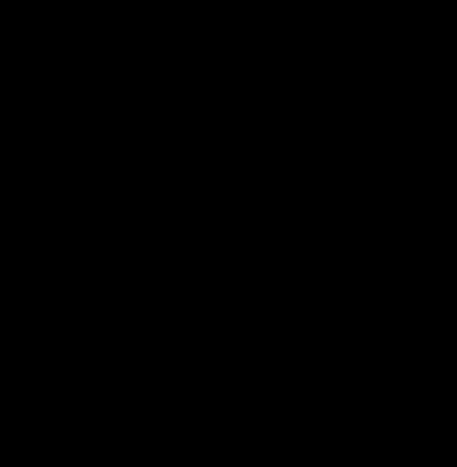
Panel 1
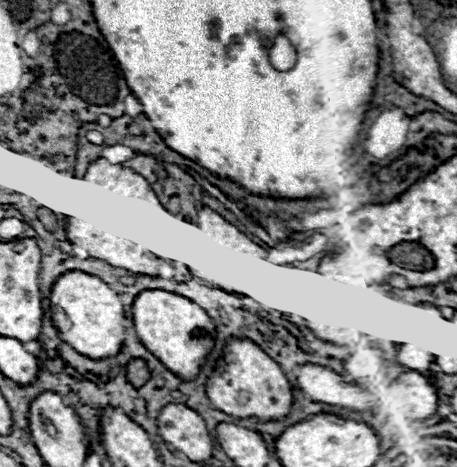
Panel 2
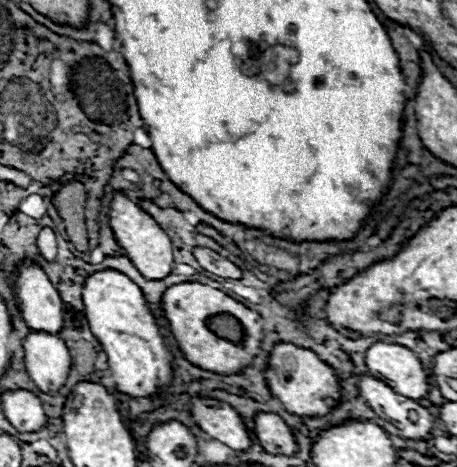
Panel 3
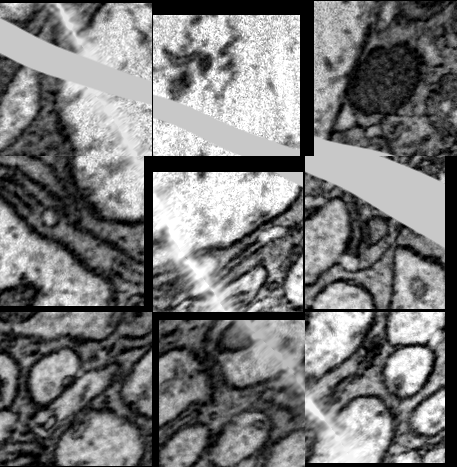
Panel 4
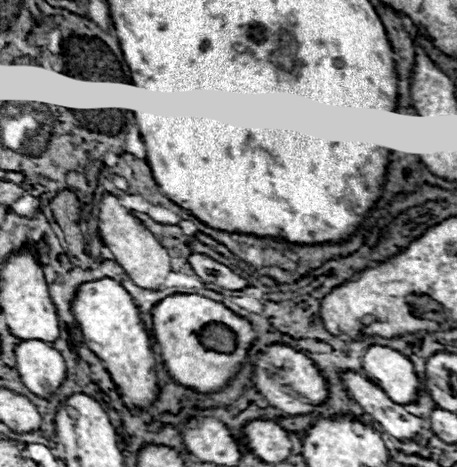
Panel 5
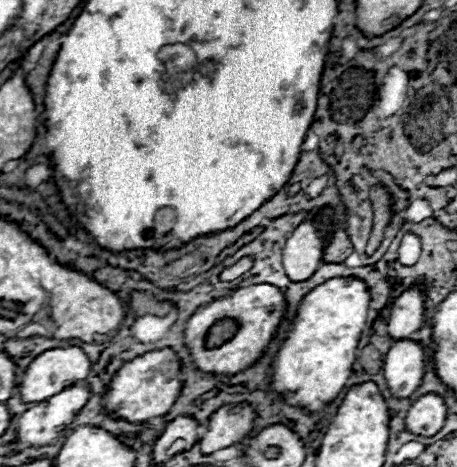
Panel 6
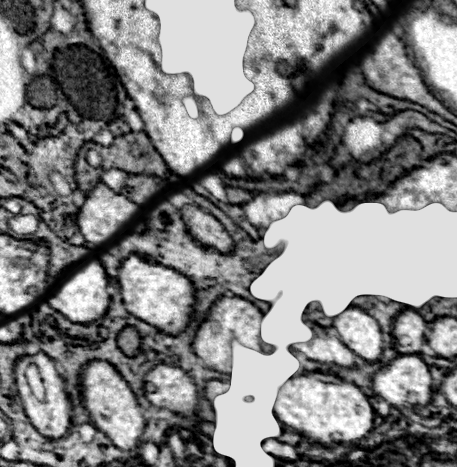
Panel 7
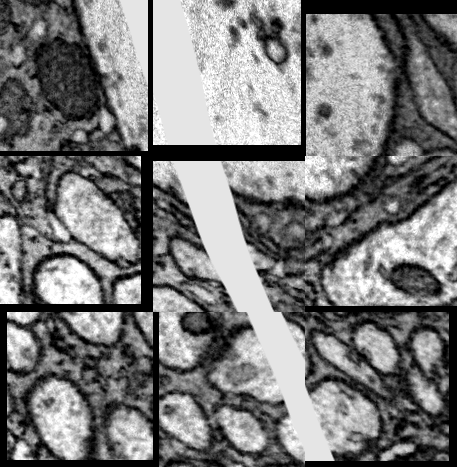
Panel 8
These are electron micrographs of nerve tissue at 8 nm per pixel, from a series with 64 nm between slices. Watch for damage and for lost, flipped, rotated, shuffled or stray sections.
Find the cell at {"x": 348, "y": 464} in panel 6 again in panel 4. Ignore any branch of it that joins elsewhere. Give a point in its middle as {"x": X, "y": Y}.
{"x": 358, "y": 435}

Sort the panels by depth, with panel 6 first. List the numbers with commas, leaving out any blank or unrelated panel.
6, 3, 5, 4, 8, 2, 7

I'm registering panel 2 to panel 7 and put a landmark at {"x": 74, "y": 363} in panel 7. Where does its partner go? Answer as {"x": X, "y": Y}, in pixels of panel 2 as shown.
{"x": 81, "y": 397}

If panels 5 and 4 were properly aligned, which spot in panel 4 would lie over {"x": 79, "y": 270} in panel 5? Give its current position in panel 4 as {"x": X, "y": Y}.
{"x": 360, "y": 279}

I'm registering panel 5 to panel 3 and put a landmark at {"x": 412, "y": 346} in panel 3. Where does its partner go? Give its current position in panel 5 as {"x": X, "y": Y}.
{"x": 411, "y": 354}

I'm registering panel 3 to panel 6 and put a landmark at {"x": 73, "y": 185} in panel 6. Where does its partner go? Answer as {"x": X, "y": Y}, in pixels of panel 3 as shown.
{"x": 383, "y": 185}

